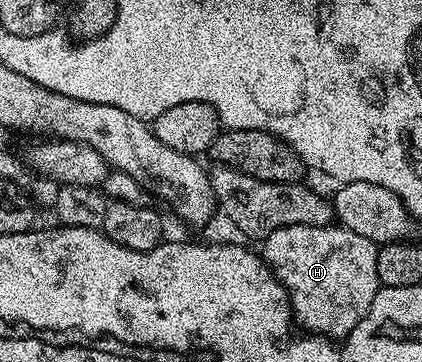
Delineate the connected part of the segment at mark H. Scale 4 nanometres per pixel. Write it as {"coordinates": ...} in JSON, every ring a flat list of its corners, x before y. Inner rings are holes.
{"coordinates":[[286,225,271,231,262,247,264,262,288,290,290,314,301,332,323,335,333,341,347,339,358,321,368,315,374,297,380,292,380,247,346,227]]}

